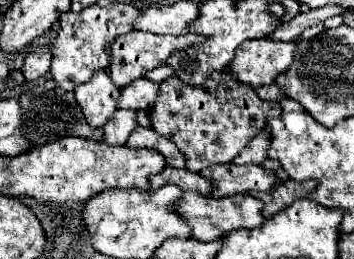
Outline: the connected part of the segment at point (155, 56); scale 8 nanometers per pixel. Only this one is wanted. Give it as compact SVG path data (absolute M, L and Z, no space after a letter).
M131 32L131 34L125 34L123 38L117 38L115 40L115 46L111 48L111 66L107 68L107 72L111 74L111 80L117 84L117 86L127 86L129 82L137 80L137 78L143 78L149 70L157 68L157 66L163 66L165 60L177 52L177 50L187 50L189 46L197 46L201 42L205 42L207 38L201 36L201 34L185 34L185 36L159 36L159 34L151 34L151 32Z

